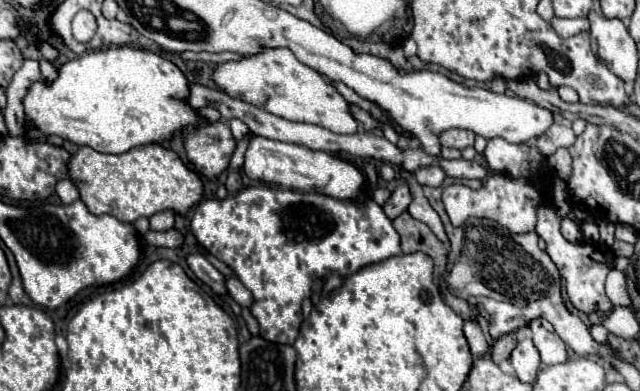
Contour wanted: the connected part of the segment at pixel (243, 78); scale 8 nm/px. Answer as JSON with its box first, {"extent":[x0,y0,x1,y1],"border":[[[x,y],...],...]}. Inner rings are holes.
{"extent":[212,50,358,134],"border":[[[264,50],[256,56],[246,56],[240,62],[224,62],[214,70],[212,78],[226,94],[242,98],[244,102],[268,110],[284,120],[310,122],[324,126],[334,134],[356,134],[358,130],[358,122],[350,114],[350,104],[334,88],[334,84],[314,68],[298,62],[290,50]]]}

